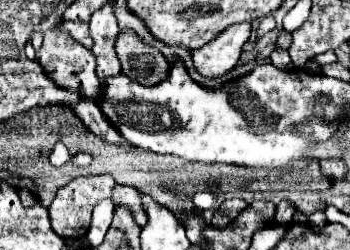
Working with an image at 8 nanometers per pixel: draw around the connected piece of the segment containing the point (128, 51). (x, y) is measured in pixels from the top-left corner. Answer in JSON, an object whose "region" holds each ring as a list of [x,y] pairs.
{"region":[[[133,30],[119,32],[115,48],[117,48],[119,60],[123,64],[123,74],[127,74],[127,76],[137,76],[137,74],[155,76],[155,82],[167,80],[169,64],[165,62],[161,52],[151,48],[143,40],[139,40],[139,36]]]}

